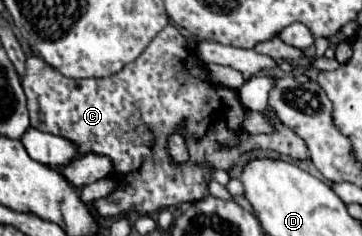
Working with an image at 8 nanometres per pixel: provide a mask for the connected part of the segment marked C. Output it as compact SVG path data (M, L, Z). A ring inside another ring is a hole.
M166 25L136 61L128 63L120 73L104 79L70 79L64 77L58 69L52 69L52 65L48 65L40 55L26 57L22 87L28 97L30 127L72 141L78 147L80 157L96 153L112 159L116 175L110 177L118 185L122 185L122 189L114 189L104 199L94 201L94 209L102 219L118 219L120 215L126 217L134 211L138 215L154 215L166 207L202 201L204 197L210 197L208 181L214 179L212 169L228 171L248 151L266 149L276 151L278 155L288 155L296 161L308 159L308 147L304 145L304 139L296 137L296 133L292 133L292 129L288 129L286 125L280 125L280 119L272 111L266 113L266 119L270 121L270 125L274 125L274 133L248 133L242 127L248 109L242 107L238 91L214 83L200 57L196 53L190 55L188 49L190 47L186 37L182 37L174 25ZM174 133L180 133L186 139L188 159L184 163L172 161L168 153L168 139Z

